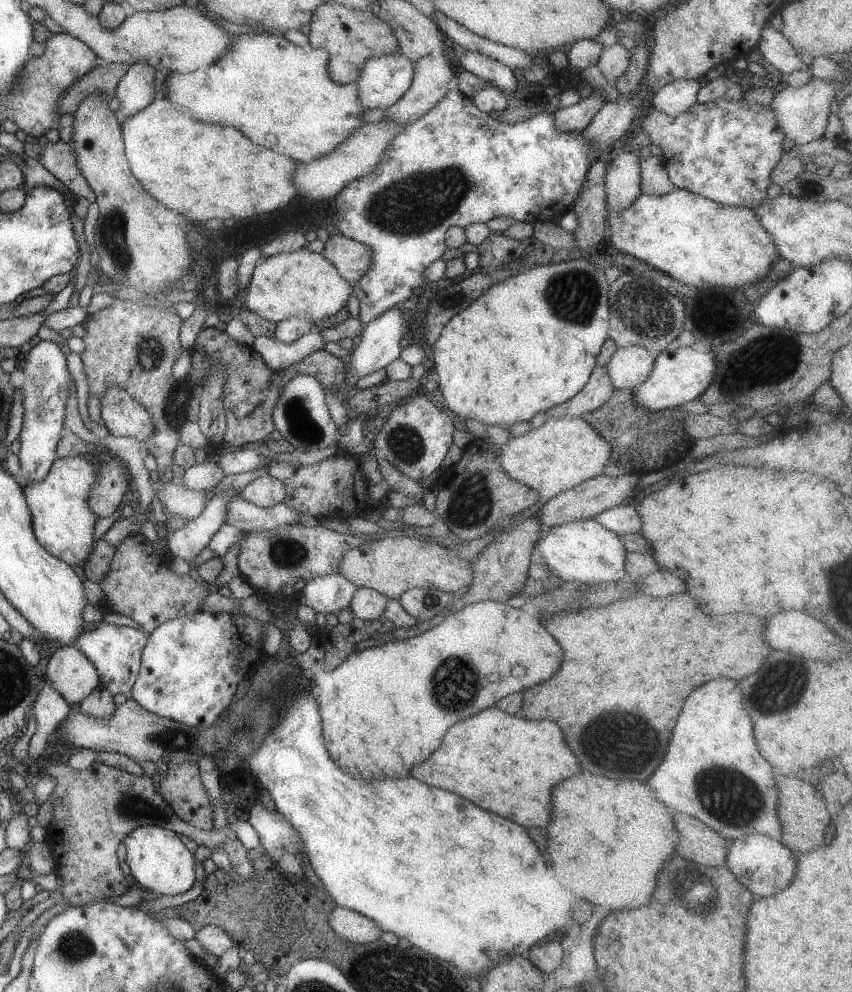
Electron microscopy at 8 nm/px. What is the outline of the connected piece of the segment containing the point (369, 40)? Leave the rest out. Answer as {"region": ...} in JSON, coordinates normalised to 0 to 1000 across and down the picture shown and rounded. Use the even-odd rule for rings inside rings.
{"region":[[[383,2],[367,11],[362,25],[362,44],[369,49],[384,51],[385,78],[399,86],[417,84],[423,68],[431,59],[471,55],[460,28],[433,10],[411,9],[398,3]]]}

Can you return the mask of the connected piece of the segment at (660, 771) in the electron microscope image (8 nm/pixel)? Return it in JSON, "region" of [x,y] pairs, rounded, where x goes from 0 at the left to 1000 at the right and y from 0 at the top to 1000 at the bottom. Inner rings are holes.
{"region":[[[842,683],[816,694],[802,708],[795,730],[790,734],[783,758],[757,787],[771,804],[803,822],[820,826],[852,848],[859,849],[876,841],[896,842],[915,848],[918,835],[911,820],[913,796],[907,786],[910,774],[893,764],[886,754],[881,726],[870,710],[870,696],[863,685]]]}

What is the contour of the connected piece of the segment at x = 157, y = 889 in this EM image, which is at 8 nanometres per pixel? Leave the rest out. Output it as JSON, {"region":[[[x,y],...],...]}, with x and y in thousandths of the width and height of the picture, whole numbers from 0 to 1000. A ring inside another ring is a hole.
{"region":[[[162,832],[144,845],[148,855],[147,870],[153,875],[151,885],[165,897],[177,898],[182,903],[204,902],[224,895],[229,888],[229,866],[215,852],[210,842],[201,836],[184,832]]]}

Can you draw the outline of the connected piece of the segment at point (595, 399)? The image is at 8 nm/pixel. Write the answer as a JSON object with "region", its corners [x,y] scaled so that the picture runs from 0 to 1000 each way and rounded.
{"region":[[[697,369],[684,391],[674,397],[668,403],[638,414],[647,421],[675,421],[682,420],[690,415],[696,415],[722,393],[710,370]]]}

